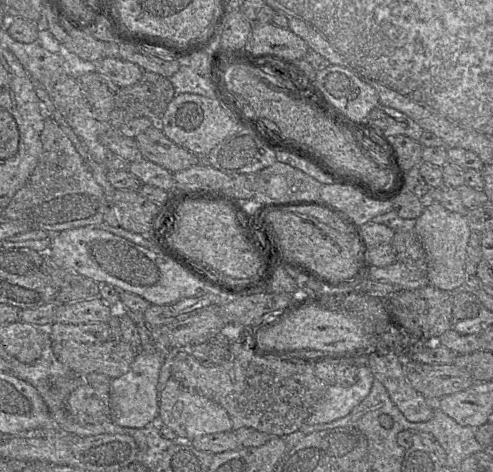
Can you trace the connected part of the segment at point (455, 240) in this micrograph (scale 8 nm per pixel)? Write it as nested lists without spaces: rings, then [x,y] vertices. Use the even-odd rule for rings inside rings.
[[[426,200],[424,211],[416,219],[414,232],[426,253],[429,284],[448,292],[464,288],[467,245],[472,232],[465,216],[447,210],[437,201]]]

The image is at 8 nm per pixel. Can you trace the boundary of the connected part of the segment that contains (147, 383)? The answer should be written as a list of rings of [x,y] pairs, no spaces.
[[[140,350],[129,371],[111,379],[109,388],[110,419],[121,427],[143,428],[158,417],[157,384],[160,369],[169,351]]]

